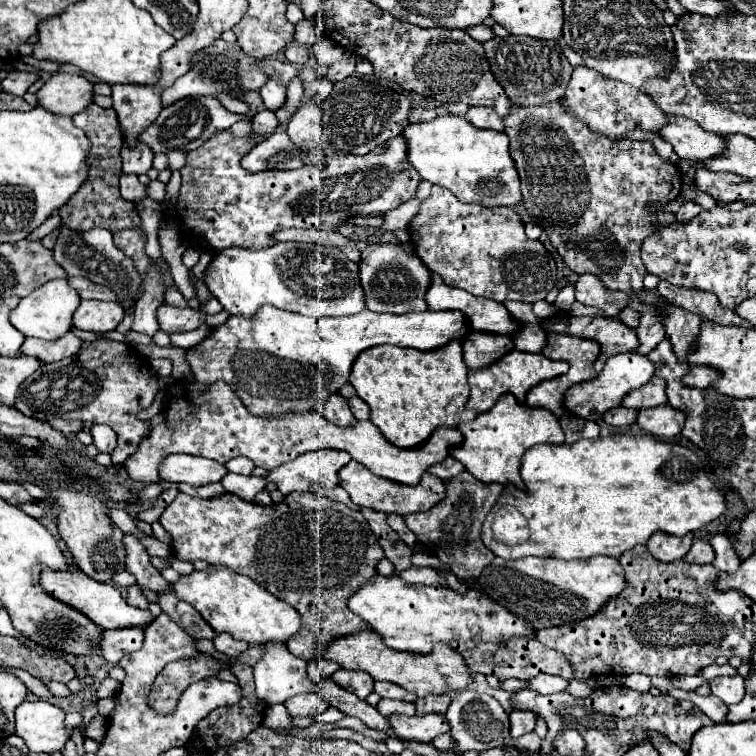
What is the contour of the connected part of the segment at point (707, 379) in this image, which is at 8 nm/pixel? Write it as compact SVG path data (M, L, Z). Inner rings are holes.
M708 368L708 372L688 372L684 378L682 378L682 384L684 386L690 386L690 388L706 388L710 386L712 380L716 380L720 374L712 368Z

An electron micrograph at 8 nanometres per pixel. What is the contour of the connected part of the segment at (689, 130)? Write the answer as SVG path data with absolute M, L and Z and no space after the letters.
M668 116L668 124L662 126L658 136L672 144L674 152L684 160L708 160L724 154L724 140L720 134L708 134L700 130L696 122L680 116Z

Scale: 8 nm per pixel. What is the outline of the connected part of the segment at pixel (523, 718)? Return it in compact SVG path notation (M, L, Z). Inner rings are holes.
M512 710L510 712L510 730L512 738L520 738L522 734L528 734L534 730L538 716L534 712L522 712L522 710Z

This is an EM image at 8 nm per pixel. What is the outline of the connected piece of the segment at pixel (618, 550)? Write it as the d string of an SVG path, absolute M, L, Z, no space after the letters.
M622 434L594 440L578 440L574 444L536 444L524 452L520 474L526 490L522 492L514 488L512 500L508 500L508 504L516 506L516 510L520 510L528 520L530 538L516 546L508 546L494 538L494 512L504 502L496 504L482 526L482 542L486 544L486 548L506 560L518 560L526 556L574 560L592 558L598 554L618 558L626 550L632 550L636 544L646 544L648 538L658 530L674 536L684 536L716 520L726 510L722 492L716 490L714 484L706 478L704 470L698 468L698 456L690 448L654 440L654 436Z

